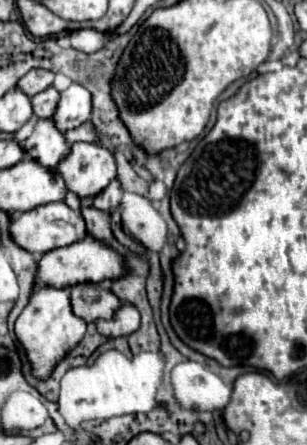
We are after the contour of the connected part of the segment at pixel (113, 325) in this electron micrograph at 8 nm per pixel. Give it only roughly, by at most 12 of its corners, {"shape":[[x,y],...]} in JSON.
{"shape":[[124,303],[112,319],[96,321],[104,337],[128,337],[140,327],[140,313]]}

